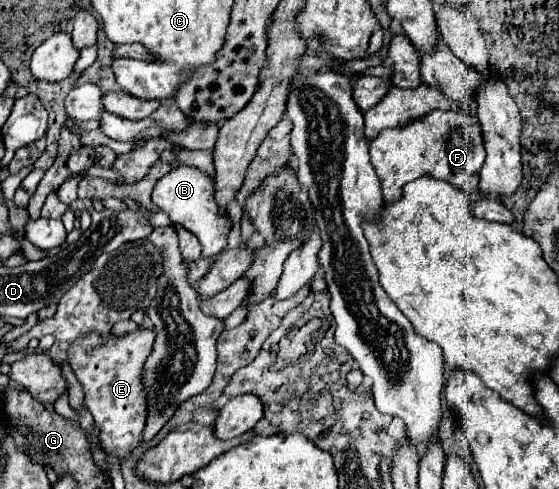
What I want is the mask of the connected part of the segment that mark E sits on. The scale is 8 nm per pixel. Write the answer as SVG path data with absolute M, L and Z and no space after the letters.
M138 328L122 338L104 338L96 332L74 340L68 348L72 370L84 388L84 404L100 426L100 440L108 454L120 460L130 456L142 440L146 424L146 386L142 382L144 364L152 354L154 328Z

